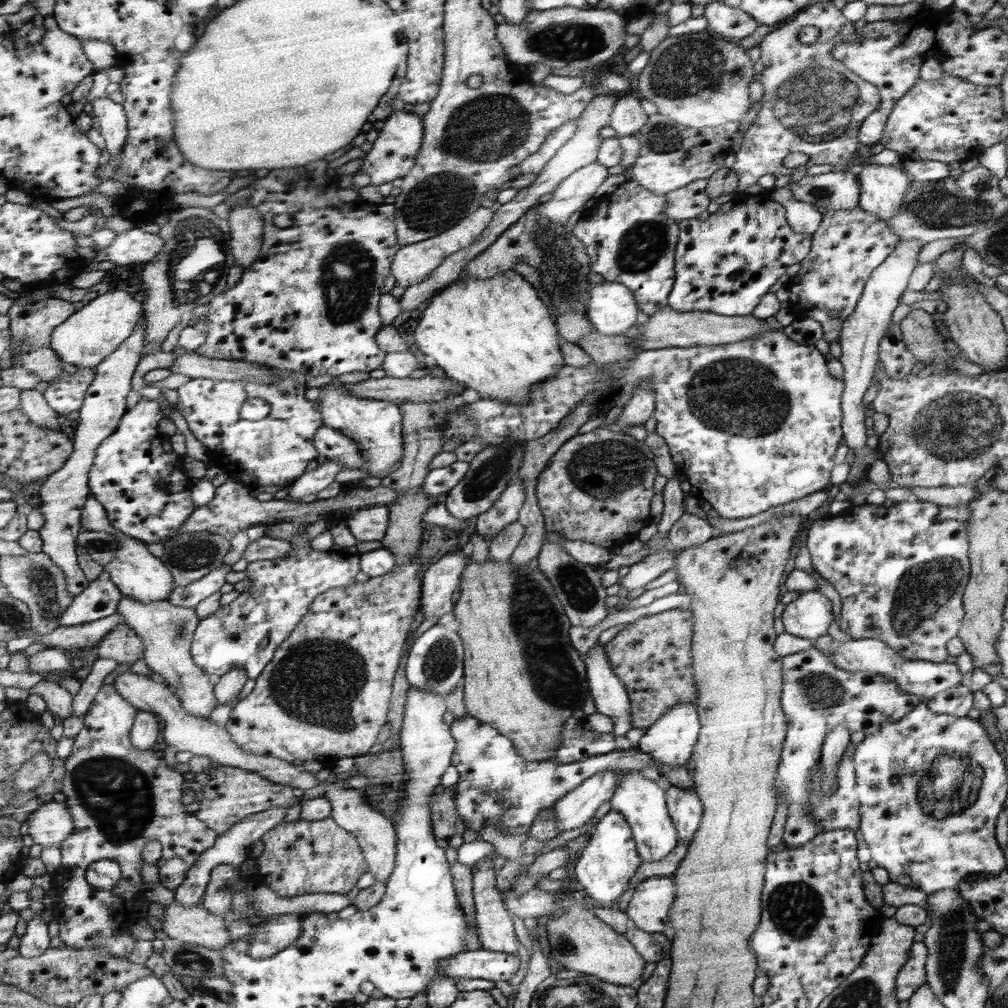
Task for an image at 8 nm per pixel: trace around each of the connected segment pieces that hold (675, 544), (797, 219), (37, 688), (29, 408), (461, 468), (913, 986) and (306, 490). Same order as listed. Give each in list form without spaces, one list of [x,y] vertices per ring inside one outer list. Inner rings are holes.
[[[684,513],[668,533],[668,546],[672,549],[704,544],[714,538],[714,529],[709,521],[696,514]]]
[[[788,186],[773,188],[770,195],[774,201],[784,206],[788,222],[792,226],[795,234],[812,236],[820,228],[820,223],[823,218],[822,213],[814,205],[796,200]]]
[[[44,680],[34,685],[29,692],[30,695],[36,694],[44,699],[52,716],[56,715],[63,720],[73,716],[73,696],[61,685]]]
[[[41,388],[21,390],[21,410],[29,415],[34,424],[47,426],[52,423],[62,424],[60,414],[46,400]]]
[[[456,461],[444,468],[432,469],[422,484],[422,492],[435,500],[442,499],[465,477],[469,462]]]
[[[914,941],[912,943],[911,957],[896,977],[895,995],[899,1002],[902,1000],[909,1000],[909,998],[925,983],[927,954],[928,949],[922,941]]]
[[[330,461],[322,462],[309,472],[298,477],[289,487],[288,496],[292,498],[302,498],[310,494],[317,494],[328,488],[332,482],[335,482],[336,474],[340,470],[344,470],[345,466],[342,463]]]

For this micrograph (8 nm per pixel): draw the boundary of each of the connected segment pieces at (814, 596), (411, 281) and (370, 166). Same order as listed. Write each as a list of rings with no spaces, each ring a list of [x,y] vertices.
[[[808,590],[786,604],[781,618],[786,632],[813,641],[824,636],[834,620],[830,600],[816,590]]]
[[[482,206],[482,208],[478,208],[476,211],[468,214],[466,218],[456,224],[456,227],[442,232],[442,235],[418,241],[416,244],[410,244],[410,246],[401,246],[401,251],[394,256],[393,272],[390,273],[396,279],[396,285],[408,289],[429,279],[441,267],[444,259],[447,259],[450,255],[454,255],[456,252],[462,251],[462,248],[470,247],[470,245],[478,241],[493,221],[493,216],[494,213],[490,208]]]
[[[404,110],[392,111],[373,142],[372,149],[363,158],[359,171],[367,172],[374,186],[406,176],[417,162],[417,154],[421,151],[421,144],[424,142],[424,130],[424,121],[417,113]]]

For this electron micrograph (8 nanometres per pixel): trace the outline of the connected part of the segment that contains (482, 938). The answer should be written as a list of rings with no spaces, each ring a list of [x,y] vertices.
[[[494,855],[485,856],[480,859],[471,869],[473,884],[473,899],[476,911],[477,937],[482,949],[492,952],[510,953],[517,955],[518,938],[514,933],[514,923],[510,912],[508,912],[500,891],[496,886],[497,871],[492,867]]]

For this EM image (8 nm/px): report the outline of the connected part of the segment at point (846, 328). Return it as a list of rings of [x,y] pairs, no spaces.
[[[904,240],[898,244],[897,248],[870,276],[868,283],[858,301],[857,308],[844,322],[841,328],[839,343],[841,346],[841,356],[839,361],[843,364],[844,395],[842,395],[842,409],[844,409],[844,419],[842,419],[842,428],[845,433],[846,445],[854,450],[854,461],[865,458],[871,453],[871,448],[866,445],[868,437],[866,435],[866,407],[864,396],[870,388],[879,362],[879,343],[884,337],[887,326],[891,322],[892,312],[900,306],[902,294],[908,291],[908,280],[918,262],[918,255],[923,246],[920,246],[918,240]]]

